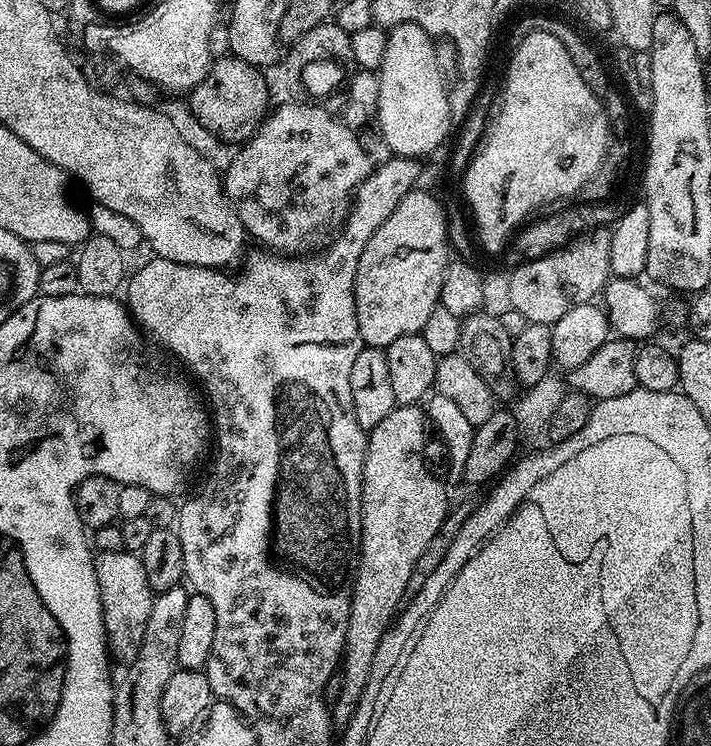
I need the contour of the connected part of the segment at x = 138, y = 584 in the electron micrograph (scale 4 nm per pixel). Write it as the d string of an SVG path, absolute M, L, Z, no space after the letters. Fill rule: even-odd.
M96 552L94 559L98 590L102 598L104 639L111 659L115 663L117 660L121 666L127 666L134 662L134 658L138 658L138 650L142 650L142 637L146 634L146 622L150 618L154 593L137 553Z

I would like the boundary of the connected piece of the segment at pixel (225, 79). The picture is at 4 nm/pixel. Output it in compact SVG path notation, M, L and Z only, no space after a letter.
M224 54L221 60L219 57L205 79L190 92L192 112L197 122L220 140L249 140L270 111L268 84L264 76L261 69L250 66L250 62L242 62L237 56Z

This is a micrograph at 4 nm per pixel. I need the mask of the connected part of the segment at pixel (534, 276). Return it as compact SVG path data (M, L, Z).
M604 226L597 227L587 234L581 235L570 244L539 256L536 260L525 260L523 264L515 265L509 275L511 308L530 324L556 324L566 310L574 310L574 306L595 301L603 293L604 285L612 276L610 266L610 240L612 233Z

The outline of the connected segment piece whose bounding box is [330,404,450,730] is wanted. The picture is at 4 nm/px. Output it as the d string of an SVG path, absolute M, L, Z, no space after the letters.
M401 404L367 433L368 448L364 451L364 469L360 483L360 546L352 578L350 618L344 635L342 671L339 673L340 701L336 705L333 703L330 708L333 725L340 730L351 725L356 704L362 698L362 690L366 690L370 666L374 666L378 642L382 642L382 634L386 634L398 614L398 601L413 573L414 562L421 557L422 550L433 540L450 511L447 490L428 473L428 468L424 465L424 428L426 432L425 409L414 404Z

